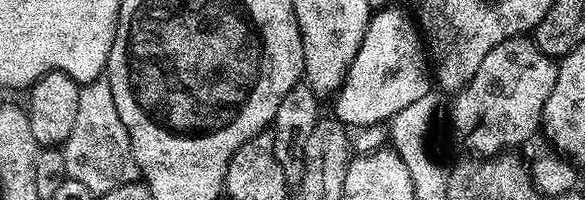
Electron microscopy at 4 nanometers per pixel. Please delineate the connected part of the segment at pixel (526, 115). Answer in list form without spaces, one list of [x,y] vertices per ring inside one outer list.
[[[518,37],[495,45],[495,49],[483,57],[483,65],[475,69],[475,77],[471,77],[469,84],[452,96],[453,108],[449,111],[449,123],[453,126],[454,137],[471,154],[485,155],[481,157],[497,157],[515,149],[511,147],[527,142],[536,131],[538,134],[542,126],[541,114],[547,105],[547,97],[551,97],[551,89],[555,89],[556,76],[557,63],[554,56],[541,52],[532,38]]]

